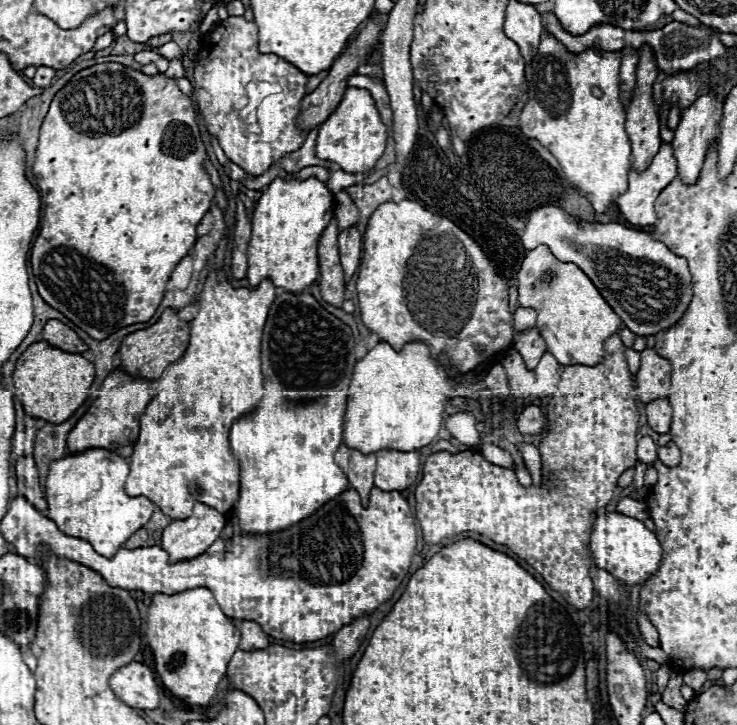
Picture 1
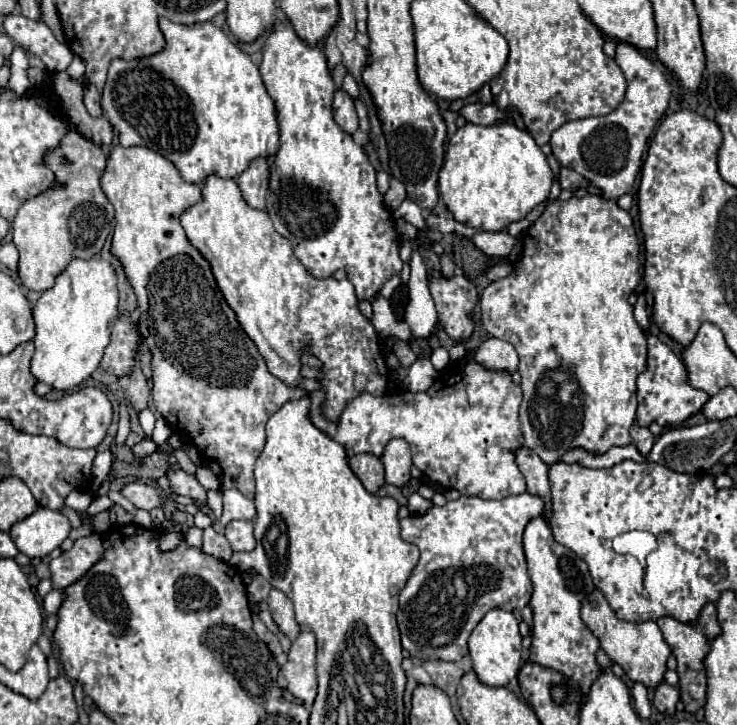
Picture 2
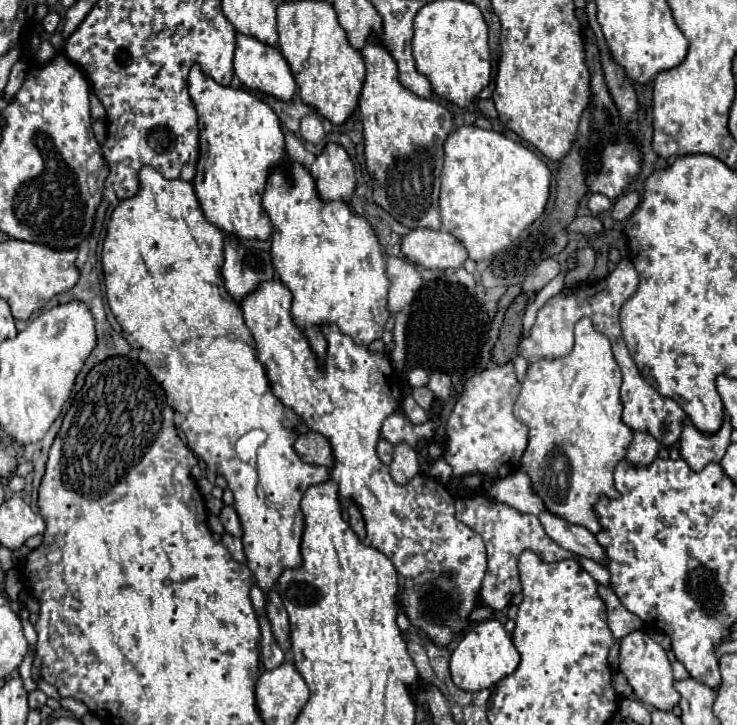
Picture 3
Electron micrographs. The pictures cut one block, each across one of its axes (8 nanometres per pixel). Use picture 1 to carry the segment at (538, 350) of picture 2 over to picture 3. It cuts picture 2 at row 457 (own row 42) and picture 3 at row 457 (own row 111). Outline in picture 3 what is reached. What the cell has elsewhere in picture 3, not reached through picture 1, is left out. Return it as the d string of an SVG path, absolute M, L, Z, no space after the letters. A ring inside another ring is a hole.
M590 318L576 322L574 336L576 344L568 356L528 364L514 416L530 430L522 470L532 478L532 488L550 512L596 534L600 526L592 504L600 494L618 498L612 474L616 464L626 458L634 432L622 422L622 372L614 360L610 340L594 332Z

